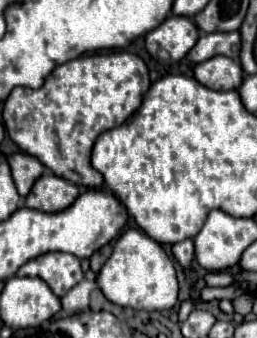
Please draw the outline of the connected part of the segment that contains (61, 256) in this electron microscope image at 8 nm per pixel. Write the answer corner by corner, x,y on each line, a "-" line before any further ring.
46,253
36,259
30,259
18,269
16,275
44,279
58,297
62,297
66,291
70,291
76,283
84,279
80,259
70,253

